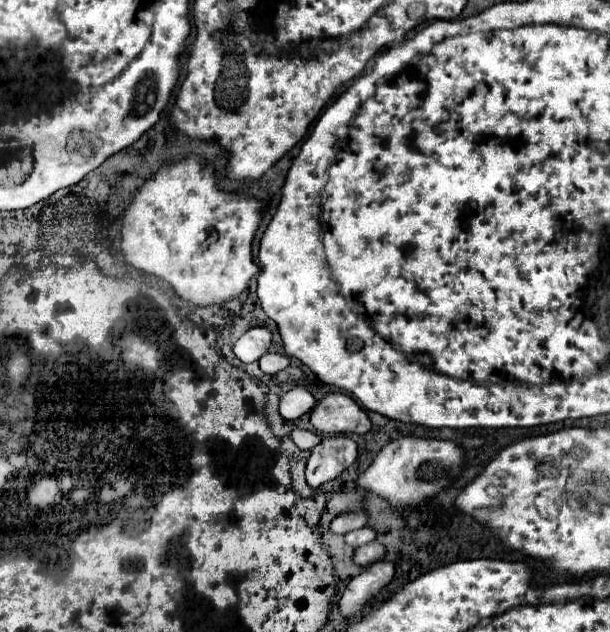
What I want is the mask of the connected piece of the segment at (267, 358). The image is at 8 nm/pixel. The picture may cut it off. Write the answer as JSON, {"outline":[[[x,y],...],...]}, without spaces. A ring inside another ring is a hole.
{"outline":[[[265,353],[261,359],[259,359],[259,365],[261,365],[261,371],[263,373],[269,373],[269,375],[275,375],[283,369],[289,367],[289,357],[287,355],[281,355],[281,353]]]}

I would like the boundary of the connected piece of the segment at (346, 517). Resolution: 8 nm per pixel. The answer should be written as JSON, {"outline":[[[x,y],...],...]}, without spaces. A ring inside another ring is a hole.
{"outline":[[[353,511],[353,513],[343,513],[331,521],[331,533],[335,535],[347,535],[349,531],[361,529],[367,525],[367,515],[363,511]]]}

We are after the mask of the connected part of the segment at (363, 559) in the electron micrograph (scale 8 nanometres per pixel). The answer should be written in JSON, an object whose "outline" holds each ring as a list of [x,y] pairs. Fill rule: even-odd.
{"outline":[[[379,541],[367,543],[367,545],[363,545],[355,551],[355,563],[359,567],[367,567],[367,565],[371,565],[371,563],[383,559],[383,557],[385,557],[385,547]]]}

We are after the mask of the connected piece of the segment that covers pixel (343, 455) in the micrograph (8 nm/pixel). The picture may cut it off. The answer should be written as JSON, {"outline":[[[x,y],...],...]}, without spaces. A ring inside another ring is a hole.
{"outline":[[[345,435],[325,437],[313,447],[307,461],[307,483],[317,489],[327,481],[337,479],[345,469],[349,469],[357,459],[357,443]]]}

